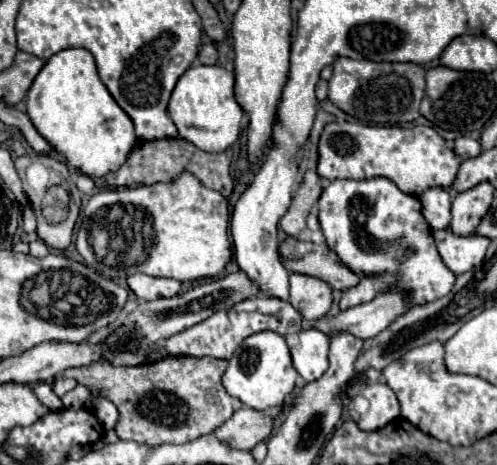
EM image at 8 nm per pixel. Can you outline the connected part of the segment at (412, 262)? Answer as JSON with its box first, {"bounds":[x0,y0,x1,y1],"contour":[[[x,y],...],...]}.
{"bounds":[318,178,456,304],"contour":[[[370,178],[370,180],[332,180],[320,200],[318,200],[318,218],[326,238],[326,244],[340,256],[340,260],[358,274],[384,274],[392,272],[398,276],[396,286],[408,292],[410,304],[424,304],[436,298],[446,296],[456,276],[442,262],[436,244],[432,242],[430,226],[422,216],[420,200],[404,194],[392,180],[388,178]]]}

